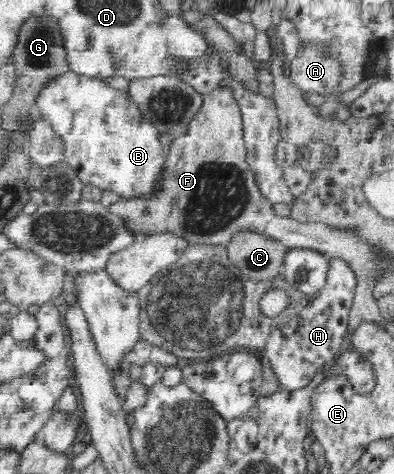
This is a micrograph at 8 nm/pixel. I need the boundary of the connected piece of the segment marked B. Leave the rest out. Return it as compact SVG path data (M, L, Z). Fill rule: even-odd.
M66 70L50 76L41 85L33 105L36 112L49 123L53 132L61 137L64 163L75 171L81 181L124 196L149 192L153 188L161 162L165 160L158 139L160 134L141 118L137 107L123 90L111 88L102 79L82 77Z

